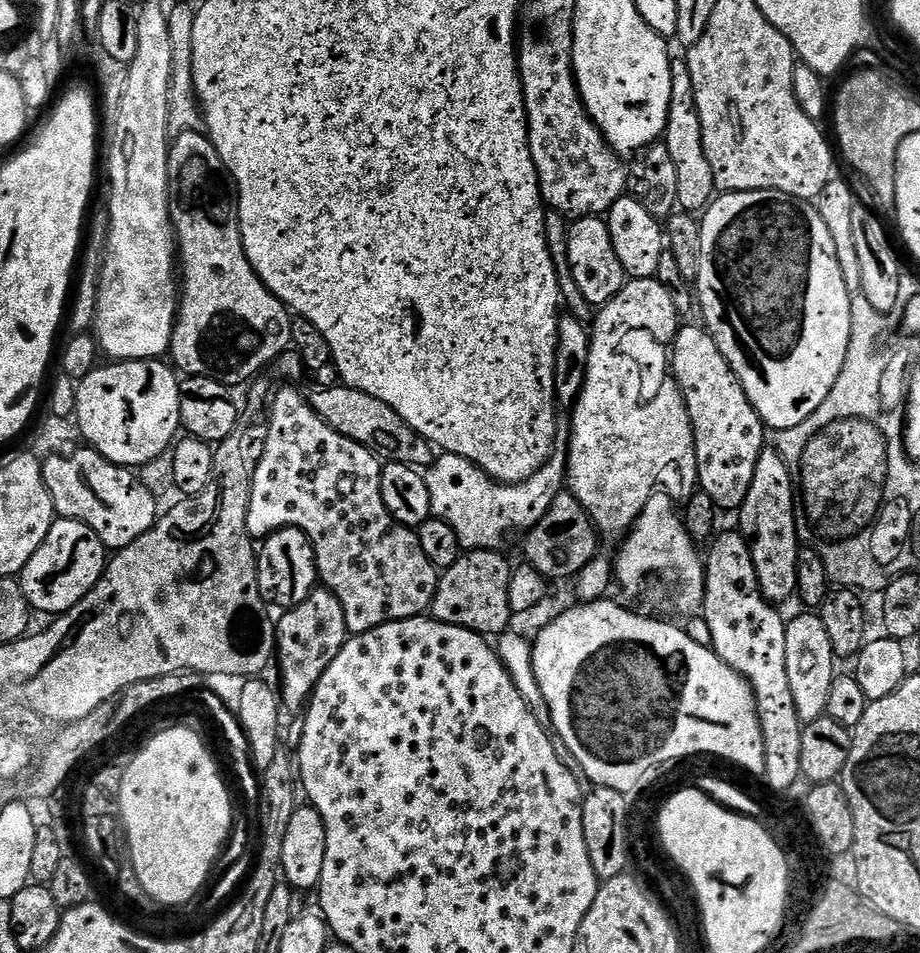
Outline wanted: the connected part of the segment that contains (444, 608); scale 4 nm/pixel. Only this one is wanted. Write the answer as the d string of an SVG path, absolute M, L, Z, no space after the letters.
M496 550L483 552L465 551L452 566L442 572L440 585L436 587L436 597L432 600L430 616L433 620L440 620L443 624L453 624L469 628L472 632L478 632L485 638L496 638L509 631L508 624L514 619L514 613L510 606L510 578L513 565L507 564Z

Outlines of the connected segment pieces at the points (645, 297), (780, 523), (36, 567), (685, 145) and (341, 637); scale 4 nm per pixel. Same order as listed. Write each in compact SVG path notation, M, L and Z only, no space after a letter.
M653 278L651 280L633 280L629 279L625 283L624 289L620 291L614 299L606 305L603 305L595 313L594 323L591 325L590 339L590 358L588 359L588 373L586 374L586 382L584 388L580 392L580 396L576 399L576 403L571 405L572 412L572 433L568 436L568 448L566 447L566 488L567 491L574 494L574 498L578 498L578 502L582 502L582 506L595 524L597 533L608 536L618 534L617 537L623 538L632 531L636 520L642 514L642 510L646 510L646 502L650 502L652 493L657 491L660 475L679 458L682 463L688 467L688 470L695 469L696 466L696 447L694 446L694 438L692 437L692 423L688 417L686 410L686 402L684 395L680 393L680 387L676 385L676 379L670 375L670 348L673 338L676 337L678 327L678 317L674 310L674 302L670 302L670 290L666 286L662 286L659 280Z
M772 446L765 447L764 453L758 458L758 466L754 466L754 478L750 482L750 490L746 494L746 502L738 509L740 525L738 531L746 538L750 546L750 558L754 558L754 570L758 574L760 589L770 603L777 606L783 605L783 600L788 600L797 595L796 590L796 559L802 547L796 527L798 515L798 492L794 487L792 469L789 461L779 456Z
M57 519L52 529L46 534L42 546L34 550L34 558L26 562L24 571L18 579L20 589L28 599L29 609L51 614L63 614L70 611L75 604L104 577L104 569L110 559L104 544L86 526L77 520Z
M676 58L672 61L670 114L662 142L666 146L666 150L670 150L670 158L674 162L678 178L677 205L688 214L703 213L712 203L717 191L714 186L714 170L710 170L710 162L706 158L706 146L702 146L702 122L698 118L698 106L694 98L694 82L690 78L688 61L684 58L680 58L680 60Z
M317 586L306 602L287 609L281 616L284 617L280 624L278 620L275 625L278 664L280 660L278 691L283 707L299 713L312 699L322 674L326 674L326 666L338 658L338 650L342 650L350 633L346 626L346 614L342 614L342 602L338 602L336 595L323 586Z

